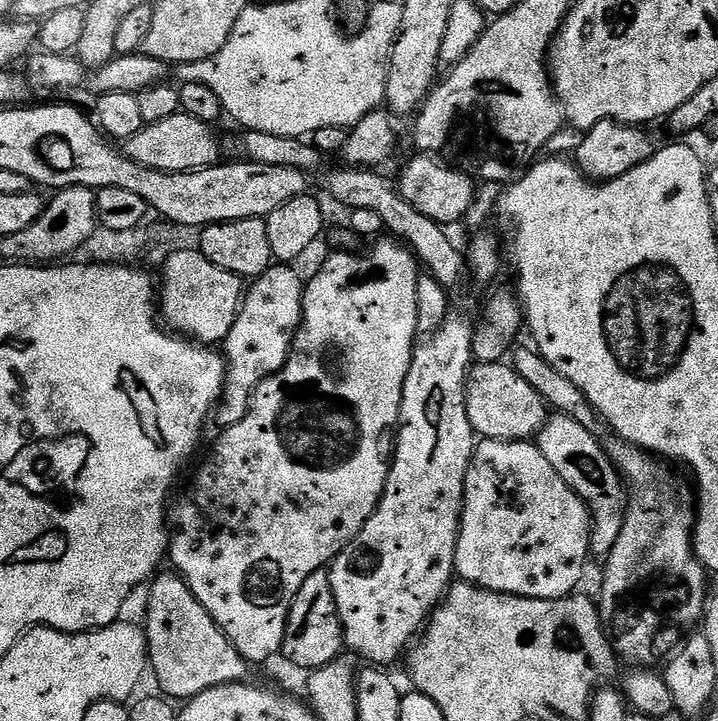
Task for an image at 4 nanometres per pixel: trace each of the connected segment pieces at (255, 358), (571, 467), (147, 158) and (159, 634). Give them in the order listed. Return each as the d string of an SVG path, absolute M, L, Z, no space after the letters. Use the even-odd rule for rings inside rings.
M284 262L273 263L261 276L255 277L247 289L244 303L240 305L240 313L230 330L230 334L224 339L222 355L226 365L226 379L222 399L214 412L214 420L220 426L237 424L248 412L250 399L250 386L263 382L267 376L272 376L288 360L288 354L292 351L292 340L296 336L296 330L300 327L300 313L304 298L305 281L300 281L300 276L295 272L295 267Z
M559 414L549 415L538 437L538 447L542 458L554 466L558 478L582 497L588 506L592 518L592 527L597 533L612 532L618 534L624 525L626 511L626 489L608 456L605 445L596 441L597 433L582 426L578 421Z
M183 110L170 118L162 118L153 124L145 124L141 132L129 136L126 141L126 154L142 166L150 166L163 172L198 172L210 168L222 156L222 144L216 141L213 125L203 124L198 118ZM221 152L221 156L220 156Z
M178 576L174 578L157 577L150 585L148 612L144 621L145 636L148 644L148 656L151 671L157 677L159 691L168 698L180 699L180 702L192 699L199 693L216 685L243 683L249 676L250 665L242 659L237 648L226 638L220 625L214 622L205 607L192 595L187 583Z

